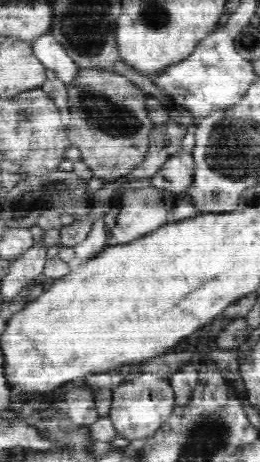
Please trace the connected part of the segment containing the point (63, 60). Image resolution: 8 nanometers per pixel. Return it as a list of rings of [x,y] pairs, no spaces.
[[[51,33],[34,40],[34,54],[42,60],[45,67],[53,69],[58,79],[65,84],[77,81],[80,71],[83,70]]]

